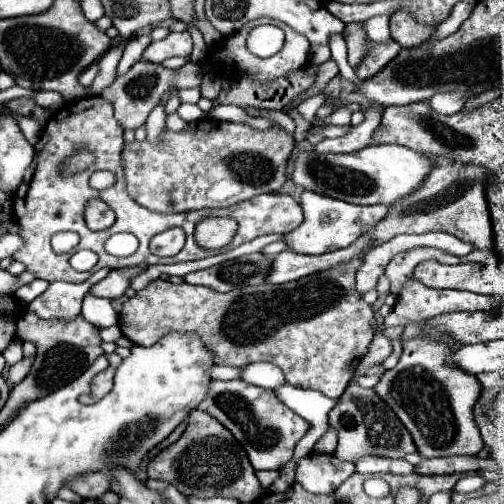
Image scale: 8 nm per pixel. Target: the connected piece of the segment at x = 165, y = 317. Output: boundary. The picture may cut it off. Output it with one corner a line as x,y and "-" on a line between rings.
352,260
288,284
244,286
224,294
206,286
192,286
186,282
172,284
158,278
124,302
118,324
122,334
140,346
152,346
168,332
196,332
206,346
214,350
216,364
248,366
252,362
272,362
284,370
284,376
292,386
318,390
328,398
340,398
352,380
358,362
366,356
376,326
372,308
354,292
354,274
360,264
362,260

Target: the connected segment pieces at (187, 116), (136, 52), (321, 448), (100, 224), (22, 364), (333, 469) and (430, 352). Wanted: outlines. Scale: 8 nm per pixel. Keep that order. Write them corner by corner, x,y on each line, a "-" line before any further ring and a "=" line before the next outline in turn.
182,104
178,108
178,116
184,120
184,122
196,122
204,116
204,112
198,108
198,106
190,106
190,104
=
150,35
132,38
125,46
122,58
117,67
117,76
123,75
141,58
144,50
150,45
=
329,426
326,433
318,442
316,442
313,451
319,454
334,454
337,444
337,432
=
100,204
100,208
86,208
86,224
90,230
106,230
114,224
114,212
106,208
106,204
=
24,358
18,364
10,366
10,370
8,370
8,384
10,386
16,386
30,372
30,366
32,366
32,360
30,358
=
306,456
296,468
296,480
310,494
332,494
348,476
354,474
354,464
336,456
=
430,336
406,340
396,368
388,370
374,386
374,392
380,394
380,398
408,428
424,458
456,454
470,456
484,448
480,430
472,416
472,408
478,402
482,386
476,376
466,376
466,372
458,372
458,368
450,368
446,364
446,356
450,352
452,350
446,342
438,342

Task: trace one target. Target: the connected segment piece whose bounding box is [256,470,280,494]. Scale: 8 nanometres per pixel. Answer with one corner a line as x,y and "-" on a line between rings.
260,470
256,472
260,486
262,486
262,494
268,492
270,485
279,477
280,470

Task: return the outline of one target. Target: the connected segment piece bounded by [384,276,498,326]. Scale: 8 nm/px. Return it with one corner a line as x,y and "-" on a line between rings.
414,276
408,278
408,282
404,284
402,292
398,294
398,300
392,308
392,312
384,318
384,326
408,326
412,322
420,322
426,320
430,316
438,316
442,312
474,312
474,310
490,310
496,306
494,296
482,296
482,294
470,294
466,290
440,290
440,288
428,288
424,286
420,280
416,280

